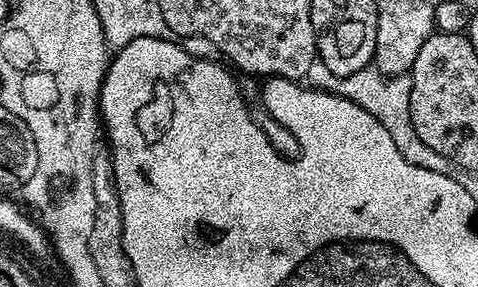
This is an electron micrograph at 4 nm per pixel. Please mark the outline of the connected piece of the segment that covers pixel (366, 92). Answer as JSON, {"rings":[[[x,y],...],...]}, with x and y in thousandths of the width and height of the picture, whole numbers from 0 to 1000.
{"rings":[[[667,206],[653,220],[653,233],[644,233],[638,279],[651,310],[680,310],[686,324],[726,338],[730,352],[743,352],[747,366],[762,373],[762,387],[770,387],[770,401],[778,401],[778,415],[787,415],[795,443],[812,456],[812,470],[820,470],[820,498],[828,498],[837,540],[854,554],[854,568],[918,603],[925,575],[941,564],[935,547],[921,540],[921,526],[904,526],[904,512],[895,512],[895,498],[887,498],[887,484],[870,470],[870,443],[862,443],[862,387],[858,383],[862,275],[856,254],[812,268],[793,240],[768,233],[736,261],[703,261],[686,247],[686,233],[678,233],[678,220]]]}

